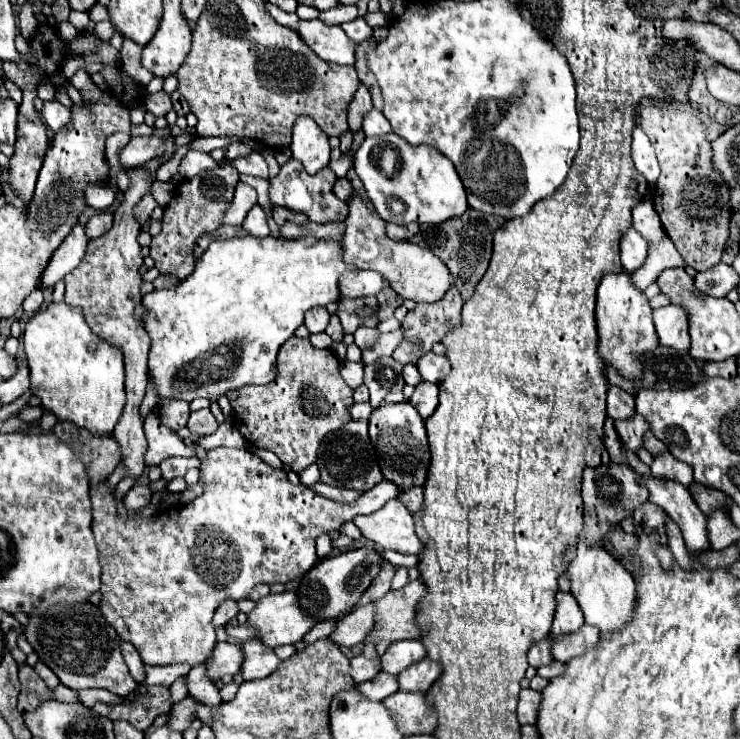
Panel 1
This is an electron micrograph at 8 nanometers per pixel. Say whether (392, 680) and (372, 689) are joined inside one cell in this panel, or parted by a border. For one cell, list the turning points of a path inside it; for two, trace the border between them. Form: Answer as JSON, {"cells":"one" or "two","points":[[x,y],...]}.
{"cells":"one","points":[[383,690]]}

